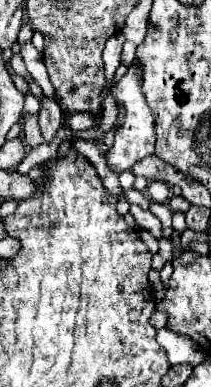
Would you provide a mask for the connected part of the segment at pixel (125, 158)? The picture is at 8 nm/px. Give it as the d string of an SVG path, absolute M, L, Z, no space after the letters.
M134 59L134 63L130 65L128 73L114 85L112 89L114 97L116 97L116 103L124 105L126 109L126 119L124 123L118 127L116 131L116 139L114 139L114 145L112 149L106 153L106 159L108 159L108 165L116 171L116 173L122 173L126 169L130 169L134 163L142 161L144 157L152 155L154 153L154 143L156 143L156 129L154 129L154 115L150 111L150 107L146 105L146 99L142 95L142 69L140 69L140 61Z

